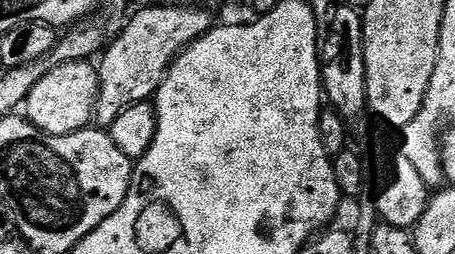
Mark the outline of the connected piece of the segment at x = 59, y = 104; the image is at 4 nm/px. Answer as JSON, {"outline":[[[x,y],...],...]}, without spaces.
{"outline":[[[91,61],[65,63],[29,91],[25,102],[25,116],[32,125],[49,135],[69,135],[92,124],[99,94],[99,70]]]}

